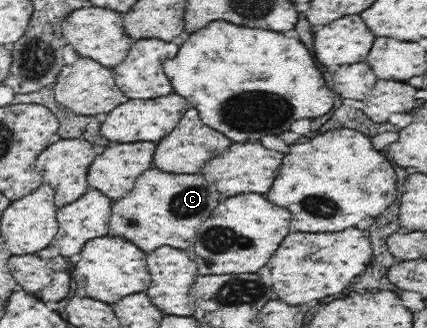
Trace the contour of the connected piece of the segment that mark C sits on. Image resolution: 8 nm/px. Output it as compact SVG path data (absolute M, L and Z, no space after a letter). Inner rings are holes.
M163 170L143 172L133 190L113 201L108 235L133 242L146 253L160 246L186 250L195 238L197 228L211 216L219 204L219 192L205 182L201 174L173 174Z

